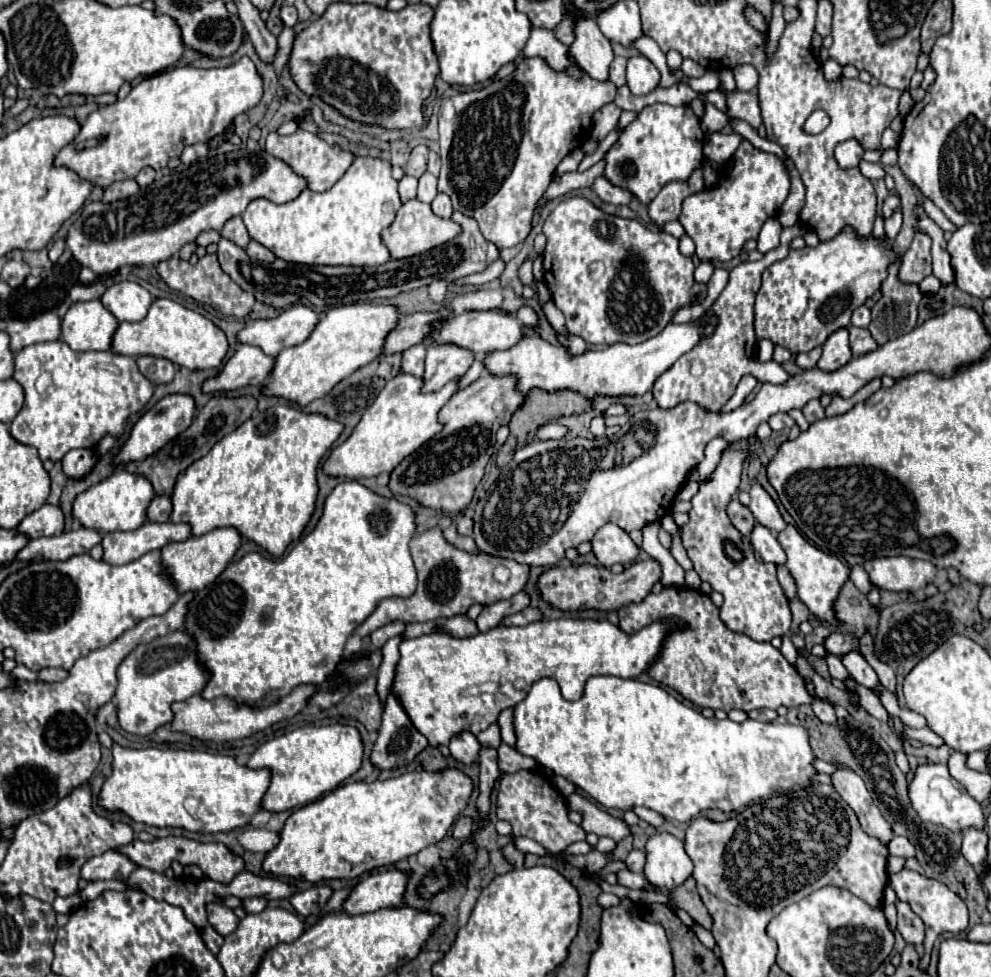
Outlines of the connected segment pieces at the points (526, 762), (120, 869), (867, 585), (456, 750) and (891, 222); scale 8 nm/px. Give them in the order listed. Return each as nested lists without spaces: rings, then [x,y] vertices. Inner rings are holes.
[[[502,743],[498,747],[498,763],[500,763],[500,771],[502,773],[516,773],[520,769],[528,769],[532,771],[534,767],[538,767],[538,763],[522,753],[518,753],[516,749],[512,749],[510,745]]]
[[[112,849],[112,851],[106,851],[104,855],[92,857],[82,867],[82,877],[90,879],[90,881],[102,881],[102,879],[126,881],[136,867],[138,865],[132,863],[130,859],[126,859],[126,855]]]
[[[852,567],[852,571],[850,571],[850,579],[852,579],[852,583],[860,589],[860,593],[864,593],[864,595],[868,595],[868,591],[872,589],[872,583],[870,583],[870,579],[868,579],[868,573],[862,569],[862,567]]]
[[[462,731],[458,735],[454,735],[454,739],[450,739],[448,749],[452,753],[454,759],[470,765],[474,761],[478,761],[478,751],[480,751],[480,743],[476,739],[474,733],[470,731]]]
[[[896,209],[896,211],[894,211],[894,215],[892,215],[890,219],[886,219],[886,221],[884,221],[886,239],[888,239],[888,241],[894,241],[894,239],[896,239],[896,235],[898,235],[898,231],[900,231],[900,227],[902,227],[902,209]]]

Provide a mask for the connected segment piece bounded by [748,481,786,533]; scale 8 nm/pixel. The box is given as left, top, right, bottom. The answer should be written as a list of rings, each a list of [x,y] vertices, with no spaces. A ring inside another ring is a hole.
[[[758,481],[752,483],[750,497],[752,497],[752,501],[750,501],[748,507],[750,507],[750,511],[752,511],[752,515],[756,517],[758,523],[762,523],[764,527],[768,527],[776,533],[786,529],[786,521],[782,519],[778,505],[774,503],[774,499],[764,491],[764,487]]]

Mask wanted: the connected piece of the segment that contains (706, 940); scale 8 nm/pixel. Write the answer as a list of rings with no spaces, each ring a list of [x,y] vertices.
[[[694,923],[692,925],[692,931],[696,933],[696,937],[708,947],[708,949],[714,949],[714,945],[716,945],[716,941],[714,941],[714,937],[712,937],[712,933],[708,931],[708,929],[704,929],[702,925],[698,925],[698,923]]]

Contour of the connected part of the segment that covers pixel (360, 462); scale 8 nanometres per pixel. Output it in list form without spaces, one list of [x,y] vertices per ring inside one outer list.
[[[400,373],[384,389],[378,393],[374,403],[366,409],[364,417],[352,431],[352,435],[338,447],[332,449],[330,457],[324,463],[324,473],[332,477],[376,477],[380,473],[392,473],[394,467],[412,455],[418,447],[422,447],[428,439],[442,431],[442,423],[438,421],[438,411],[448,403],[448,399],[458,391],[460,377],[446,383],[440,391],[424,393],[422,379],[414,375]]]

